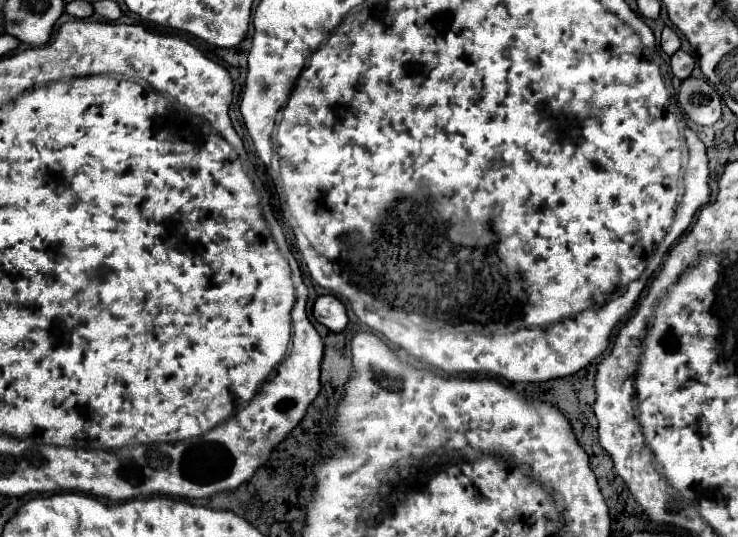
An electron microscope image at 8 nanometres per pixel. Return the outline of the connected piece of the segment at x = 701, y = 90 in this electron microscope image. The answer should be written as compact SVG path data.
M686 78L678 88L678 104L684 114L700 124L712 126L722 116L722 100L712 84L700 78Z

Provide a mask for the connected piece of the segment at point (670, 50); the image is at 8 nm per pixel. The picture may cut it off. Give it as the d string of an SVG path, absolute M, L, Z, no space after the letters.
M664 28L664 30L662 30L660 46L662 46L662 50L664 50L666 54L672 56L672 54L680 48L680 38L678 38L678 34L676 34L672 28Z

